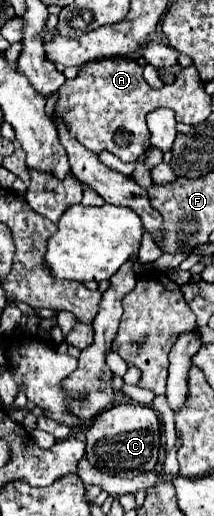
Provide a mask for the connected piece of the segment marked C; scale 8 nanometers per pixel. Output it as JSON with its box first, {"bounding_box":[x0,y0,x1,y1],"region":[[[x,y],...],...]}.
{"bounding_box":[86,403,160,477],"region":[[[122,403],[98,413],[86,429],[86,457],[106,475],[136,477],[144,471],[154,471],[160,449],[160,421],[148,405]]]}

